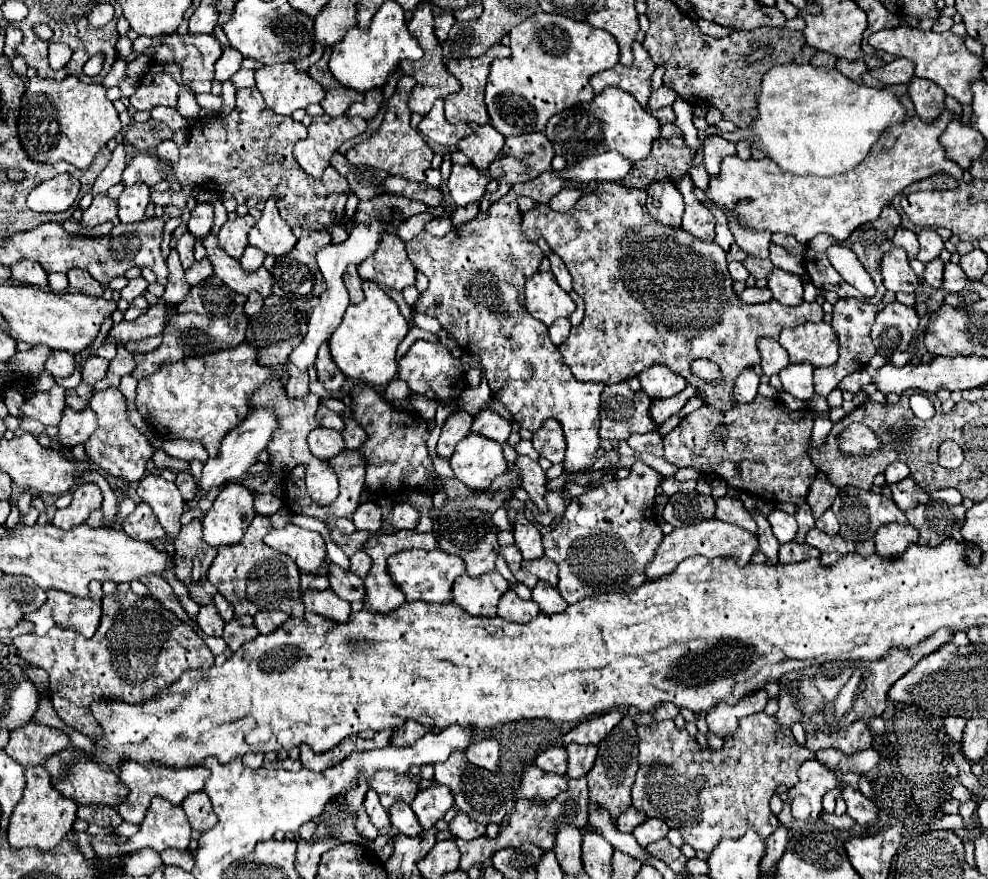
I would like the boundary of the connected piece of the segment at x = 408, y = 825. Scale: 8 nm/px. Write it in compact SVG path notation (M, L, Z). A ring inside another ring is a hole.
M395 803L389 811L391 815L391 825L397 829L397 833L403 833L403 835L409 835L409 837L417 837L423 827L419 825L415 813L411 811L411 807L407 803Z

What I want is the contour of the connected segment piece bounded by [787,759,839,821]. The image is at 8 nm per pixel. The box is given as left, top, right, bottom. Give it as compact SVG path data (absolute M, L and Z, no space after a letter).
M817 759L813 761L805 761L801 767L799 767L799 781L787 791L789 795L789 801L797 795L805 795L811 805L813 805L813 815L811 815L811 821L817 819L819 811L823 809L821 807L821 799L827 791L831 791L833 787L837 787L837 777L835 777L835 771L827 769L823 763L819 763Z

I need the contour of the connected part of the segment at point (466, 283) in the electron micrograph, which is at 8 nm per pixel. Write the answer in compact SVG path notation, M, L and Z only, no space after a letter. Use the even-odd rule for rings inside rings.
M549 171L541 173L533 185L513 185L503 199L479 213L473 221L453 227L445 237L439 239L421 231L405 249L409 261L429 277L429 289L417 299L415 311L435 315L441 327L451 331L461 347L481 357L491 397L503 401L521 427L537 431L543 419L557 419L565 431L564 472L583 473L593 469L595 451L601 443L597 435L599 397L605 385L583 383L571 375L559 349L551 343L547 327L527 315L523 295L525 281L537 273L543 253L537 243L527 241L521 231L523 215L517 199L529 195L527 189L535 189L535 199L547 203L543 187L563 189L565 181L555 179Z

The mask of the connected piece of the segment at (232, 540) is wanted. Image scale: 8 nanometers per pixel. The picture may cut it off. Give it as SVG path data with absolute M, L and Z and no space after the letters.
M227 483L201 521L203 541L211 547L235 545L255 517L253 499L255 495L247 487L239 483Z

